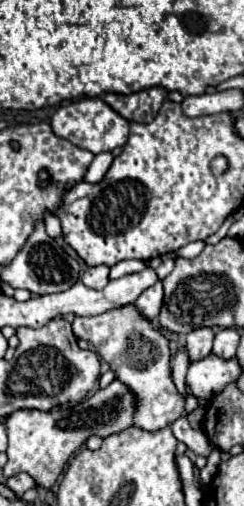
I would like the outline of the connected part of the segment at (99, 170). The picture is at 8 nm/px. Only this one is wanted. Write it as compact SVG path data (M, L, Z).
M101 152L101 154L97 154L95 160L91 162L91 166L89 166L89 170L87 170L87 174L85 174L83 180L91 182L91 184L101 182L103 176L105 176L105 172L109 170L111 162L113 162L113 154L111 154L111 152Z

